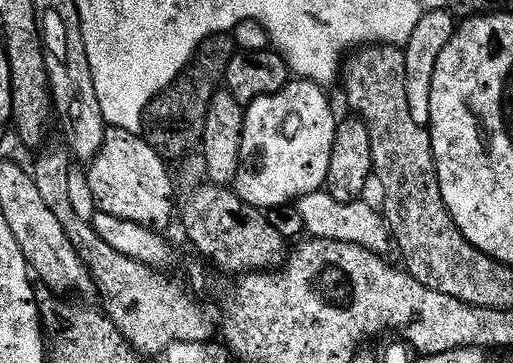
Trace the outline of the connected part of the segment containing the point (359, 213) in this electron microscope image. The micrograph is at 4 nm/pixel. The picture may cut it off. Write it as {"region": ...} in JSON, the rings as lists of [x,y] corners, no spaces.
{"region":[[[326,191],[311,192],[298,200],[298,215],[309,236],[317,239],[335,240],[360,245],[374,254],[389,258],[397,254],[396,242],[383,214],[364,201],[350,203]]]}

